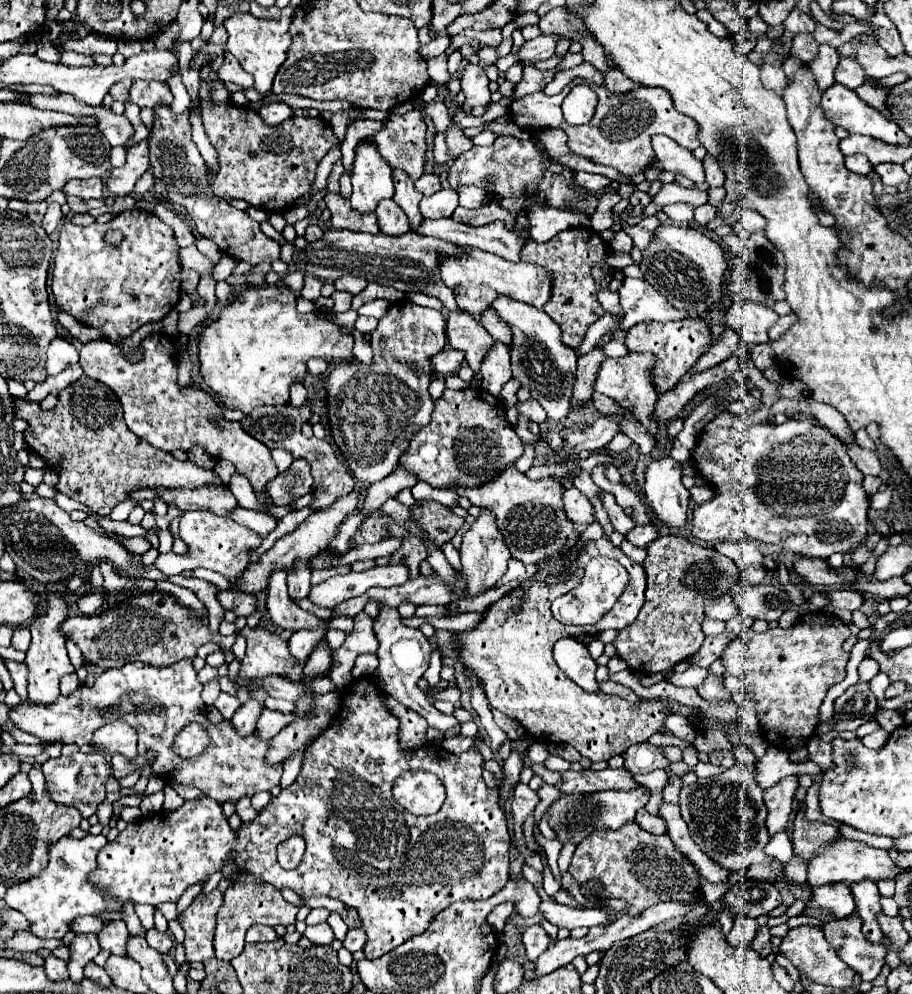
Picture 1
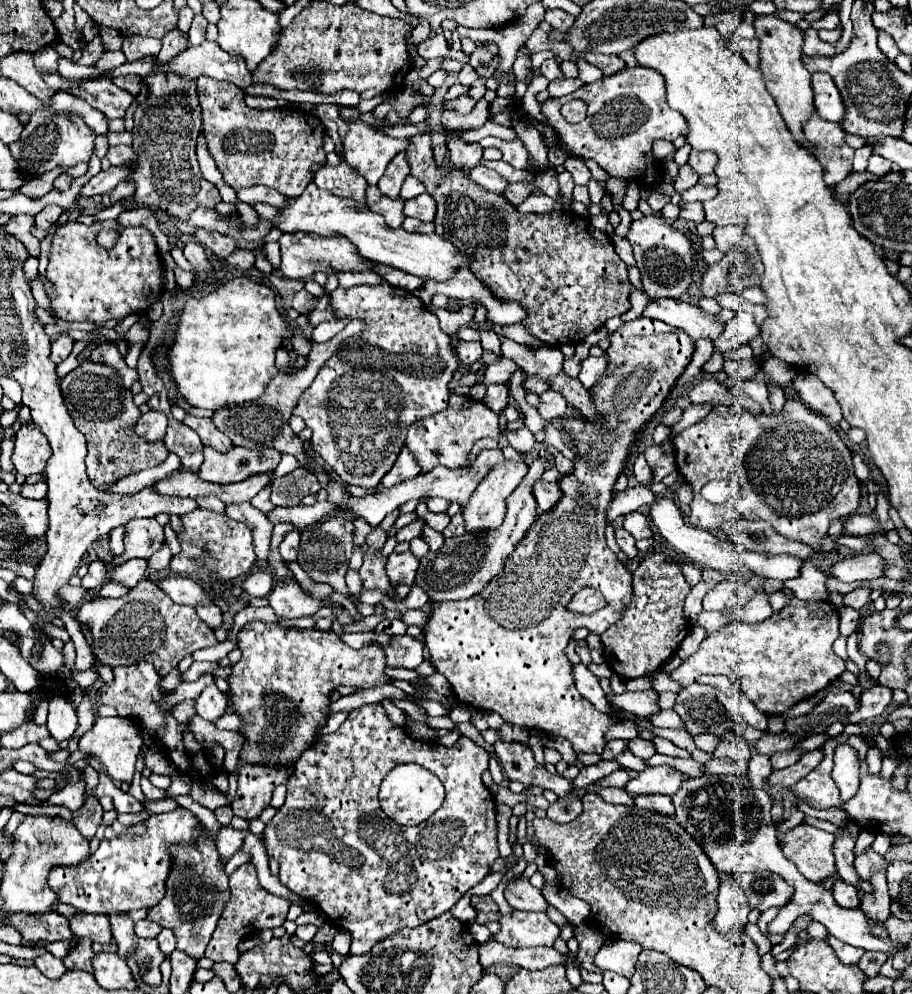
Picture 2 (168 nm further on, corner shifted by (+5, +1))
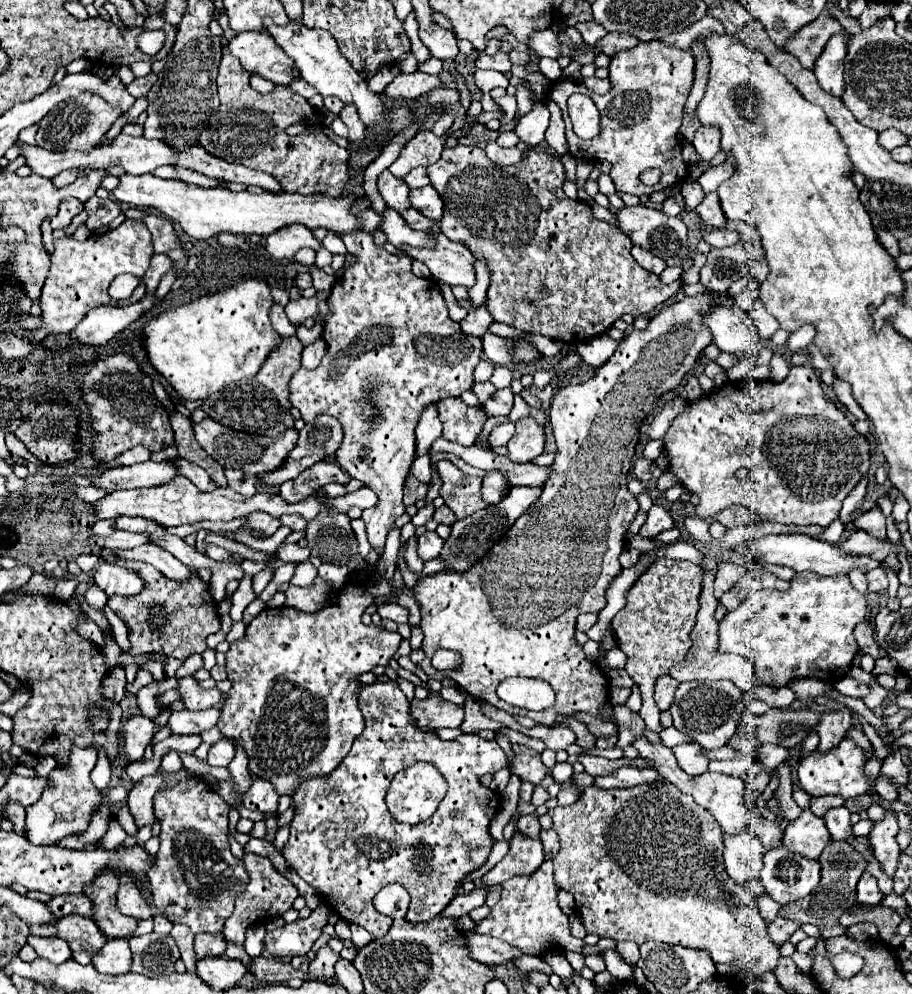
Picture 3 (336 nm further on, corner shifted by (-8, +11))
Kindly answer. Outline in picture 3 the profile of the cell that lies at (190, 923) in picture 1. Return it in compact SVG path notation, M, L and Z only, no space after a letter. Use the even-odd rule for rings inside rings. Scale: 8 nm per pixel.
M181 768L175 774L163 774L163 784L153 798L153 806L161 822L161 846L155 854L155 868L147 872L155 910L171 922L189 926L193 934L221 932L225 920L233 914L235 898L249 880L243 860L237 860L229 850L229 804L211 784L199 776L189 776Z

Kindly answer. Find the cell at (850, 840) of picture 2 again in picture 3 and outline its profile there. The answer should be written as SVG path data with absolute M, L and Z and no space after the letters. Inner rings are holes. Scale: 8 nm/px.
M841 806L841 808L829 808L825 812L823 820L825 820L827 830L829 830L833 840L845 840L851 834L849 816L851 816L851 812L845 806Z

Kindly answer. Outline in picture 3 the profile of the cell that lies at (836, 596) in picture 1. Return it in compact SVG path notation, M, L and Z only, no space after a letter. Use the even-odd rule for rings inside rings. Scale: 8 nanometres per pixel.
M875 568L875 570L867 572L865 576L867 576L867 582L869 582L869 592L883 592L883 590L887 590L887 586L889 586L887 574L881 568Z

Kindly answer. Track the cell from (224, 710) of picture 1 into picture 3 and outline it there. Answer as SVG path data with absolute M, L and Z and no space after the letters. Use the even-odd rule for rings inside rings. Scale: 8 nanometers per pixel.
M183 678L177 684L181 702L187 710L207 710L221 702L221 692L217 688L203 690L195 678Z

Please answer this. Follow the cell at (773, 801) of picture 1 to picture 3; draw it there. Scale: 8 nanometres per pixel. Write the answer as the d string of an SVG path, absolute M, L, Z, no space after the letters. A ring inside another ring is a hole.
M847 708L825 712L823 720L819 720L819 728L817 728L819 738L821 738L819 748L823 752L829 752L831 748L835 748L843 740L849 726L851 726L851 712Z

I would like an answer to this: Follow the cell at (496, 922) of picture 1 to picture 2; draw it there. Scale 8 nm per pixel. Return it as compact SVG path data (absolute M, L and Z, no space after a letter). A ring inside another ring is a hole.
M490 896L474 898L474 908L478 908L480 912L498 912L498 904Z

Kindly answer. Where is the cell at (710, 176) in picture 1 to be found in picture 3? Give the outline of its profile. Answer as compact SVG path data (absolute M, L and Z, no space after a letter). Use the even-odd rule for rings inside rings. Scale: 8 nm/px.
M701 126L693 136L693 146L703 160L711 160L719 152L721 148L719 142L721 136L719 136L719 128L715 126Z

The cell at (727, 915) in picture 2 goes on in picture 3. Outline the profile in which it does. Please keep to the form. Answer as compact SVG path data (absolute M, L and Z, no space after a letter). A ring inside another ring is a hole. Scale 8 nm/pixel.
M743 828L739 834L725 836L723 834L723 860L727 874L737 884L747 884L749 878L757 878L761 872L761 858L763 858L763 846L747 828Z

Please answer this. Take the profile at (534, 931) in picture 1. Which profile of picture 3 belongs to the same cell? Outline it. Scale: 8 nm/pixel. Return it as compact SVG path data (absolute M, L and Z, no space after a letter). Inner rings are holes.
M545 860L539 870L531 876L513 876L501 884L501 898L491 908L489 916L475 922L475 932L505 940L507 944L519 948L527 956L539 956L547 950L581 952L585 942L571 936L569 920L557 904L557 886L553 882L553 860Z

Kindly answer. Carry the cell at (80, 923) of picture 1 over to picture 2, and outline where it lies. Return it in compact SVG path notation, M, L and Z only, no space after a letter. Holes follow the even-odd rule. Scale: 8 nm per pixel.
M46 912L46 914L14 914L10 916L8 924L16 926L24 940L70 940L74 938L70 934L70 922L66 916L56 914L56 912Z

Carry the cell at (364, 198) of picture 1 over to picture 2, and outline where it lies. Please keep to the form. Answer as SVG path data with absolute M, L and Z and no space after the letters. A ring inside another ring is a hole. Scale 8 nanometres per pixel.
M350 108L342 110L340 116L350 122L350 132L344 138L344 160L354 172L366 178L368 186L378 186L388 162L408 146L408 140L388 138L372 130L368 124L360 122L360 114Z

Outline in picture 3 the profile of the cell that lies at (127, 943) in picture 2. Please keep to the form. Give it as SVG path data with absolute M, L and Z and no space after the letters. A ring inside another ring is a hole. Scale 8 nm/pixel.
M121 882L117 890L117 906L125 916L133 918L149 918L153 912L149 908L147 898L139 892L139 888L131 882Z

